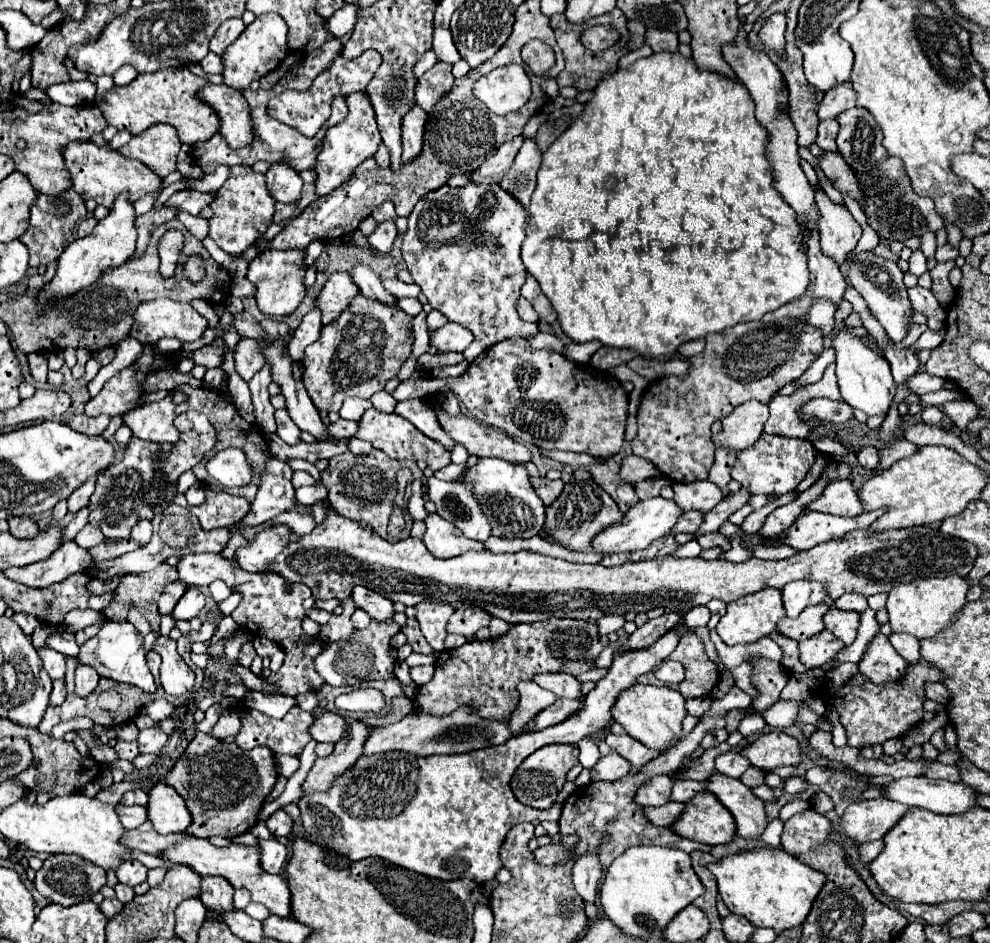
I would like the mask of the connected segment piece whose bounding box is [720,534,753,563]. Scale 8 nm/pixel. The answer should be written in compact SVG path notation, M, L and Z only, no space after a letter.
M738 534L733 535L733 541L731 542L732 548L722 554L721 559L731 562L743 562L753 557L750 549L741 547L741 537Z

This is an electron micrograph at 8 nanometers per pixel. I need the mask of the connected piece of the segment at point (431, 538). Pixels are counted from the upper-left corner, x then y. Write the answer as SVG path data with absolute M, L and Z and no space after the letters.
M428 514L426 522L426 534L422 542L436 558L454 558L470 550L486 550L482 542L466 538L452 522L446 522L438 514Z

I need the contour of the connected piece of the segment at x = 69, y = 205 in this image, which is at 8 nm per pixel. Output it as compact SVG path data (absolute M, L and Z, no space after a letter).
M70 188L64 192L64 196L60 198L52 198L46 194L38 194L36 204L30 208L30 230L26 230L20 240L28 246L30 250L30 266L40 266L40 264L50 264L54 262L60 252L64 250L64 246L68 244L68 238L72 236L78 220L84 220L88 210L84 200Z

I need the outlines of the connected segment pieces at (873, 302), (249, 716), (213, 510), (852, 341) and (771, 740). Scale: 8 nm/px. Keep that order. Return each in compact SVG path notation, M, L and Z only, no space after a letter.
M870 252L860 254L858 262L850 270L850 284L864 296L872 314L876 316L876 320L882 324L882 328L888 332L888 336L894 342L904 340L904 336L908 334L908 324L912 324L912 314L914 314L912 302L908 298L908 288L902 282L902 278L904 278L904 272L896 266L896 262L884 260Z
M294 706L284 718L280 720L274 720L274 718L268 718L264 716L262 712L256 712L256 710L238 710L240 716L242 716L242 730L238 732L236 736L236 744L242 748L242 750L252 750L256 746L268 746L272 748L274 754L292 754L292 756L300 756L302 748L312 740L312 736L308 736L308 728L312 726L312 720L314 716L310 712L304 712L300 710L298 706Z
M206 486L206 502L202 506L190 506L188 510L200 520L202 528L208 530L230 526L242 520L250 510L250 504L244 498L232 496L218 486Z
M846 328L840 330L832 348L836 350L836 376L844 402L866 412L866 416L886 416L896 396L896 382L892 378L888 360L872 352L858 336L848 334Z
M766 732L748 744L742 754L752 766L776 770L780 766L796 766L804 760L804 750L794 736L784 732Z

